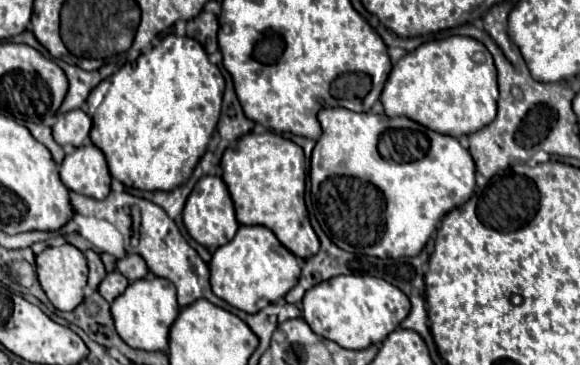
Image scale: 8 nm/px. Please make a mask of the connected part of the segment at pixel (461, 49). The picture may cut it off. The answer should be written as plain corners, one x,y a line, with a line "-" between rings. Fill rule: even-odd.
449,36
437,42
425,42
417,50
407,52
389,72
389,78
381,94
381,102
387,116
407,116
427,126
429,130
453,138
459,138
463,134
473,134
485,128
489,122
493,122
497,116
497,100
499,100
499,90
497,90
497,70
493,56
479,40
469,36
-
475,54
483,54
481,62
475,60

